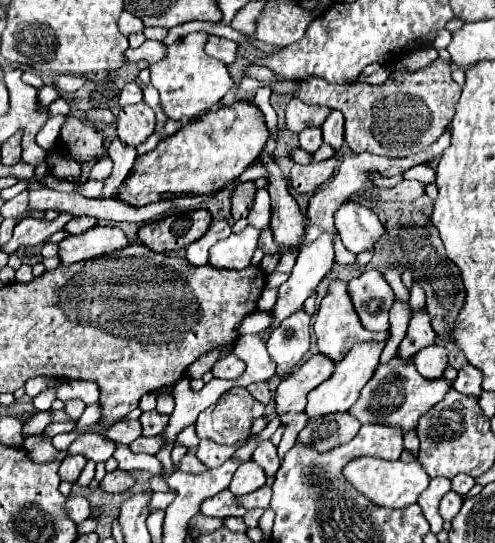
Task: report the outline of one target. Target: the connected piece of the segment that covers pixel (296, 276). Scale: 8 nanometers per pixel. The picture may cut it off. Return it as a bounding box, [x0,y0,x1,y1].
[261,232,335,340]

